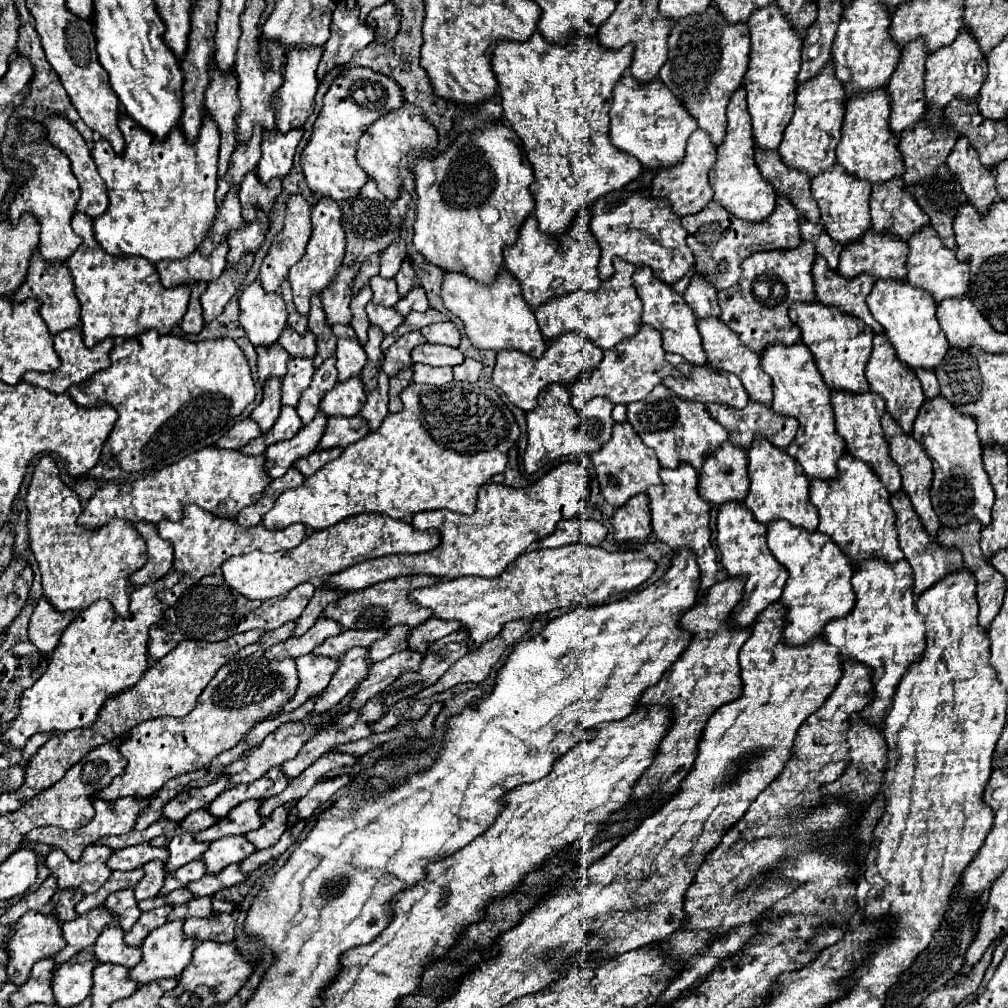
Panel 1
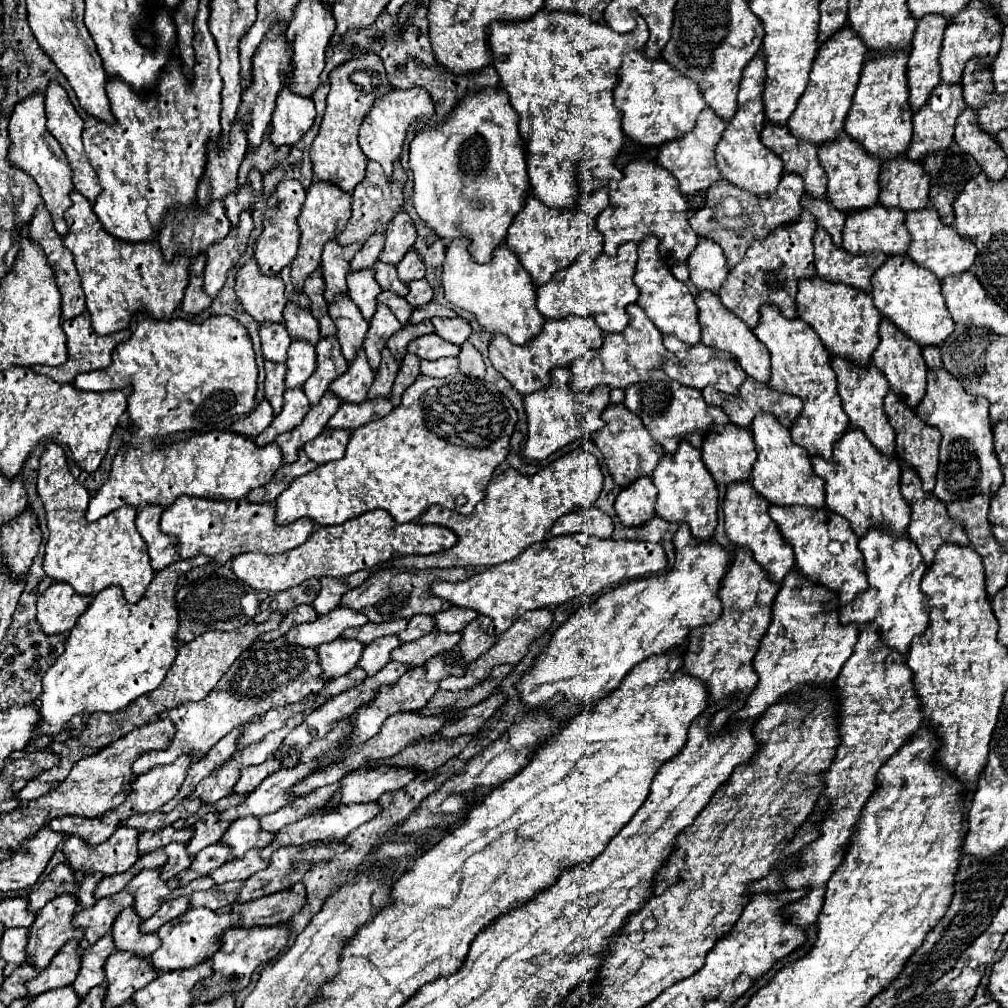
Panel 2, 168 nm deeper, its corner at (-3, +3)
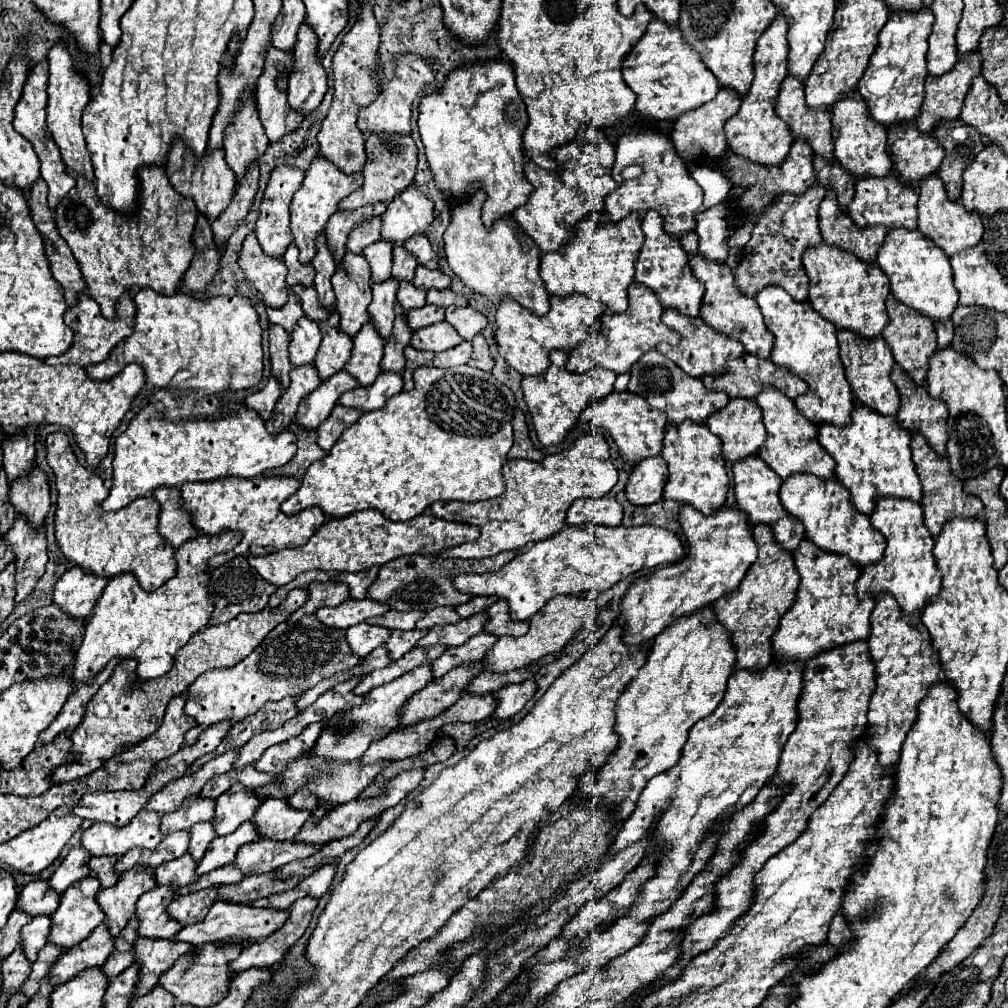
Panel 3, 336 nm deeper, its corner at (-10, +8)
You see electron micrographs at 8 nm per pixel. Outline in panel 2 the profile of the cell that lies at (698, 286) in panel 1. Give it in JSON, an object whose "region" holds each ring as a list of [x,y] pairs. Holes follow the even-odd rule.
{"region":[[[699,237],[693,255],[687,259],[687,265],[697,291],[707,289],[711,293],[719,293],[719,287],[729,273],[721,247],[717,243],[711,243],[711,239],[703,237]]]}

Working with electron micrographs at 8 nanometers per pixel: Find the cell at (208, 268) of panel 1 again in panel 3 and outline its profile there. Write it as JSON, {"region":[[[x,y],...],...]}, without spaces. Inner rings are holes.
{"region":[[[176,142],[174,148],[170,150],[170,156],[168,156],[164,168],[166,168],[170,184],[186,198],[192,198],[198,212],[202,216],[206,216],[208,220],[216,220],[222,214],[222,210],[226,210],[226,206],[230,206],[232,196],[236,192],[236,180],[224,160],[224,150],[218,150],[218,154],[210,154],[210,158],[206,158],[206,154],[204,154],[202,162],[194,162],[190,150],[184,150],[184,144]]]}

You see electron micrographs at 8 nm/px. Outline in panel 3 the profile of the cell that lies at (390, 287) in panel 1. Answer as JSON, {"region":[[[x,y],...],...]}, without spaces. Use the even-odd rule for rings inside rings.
{"region":[[[394,246],[394,266],[392,266],[392,278],[394,280],[412,282],[416,266],[418,266],[418,262],[414,260],[414,256],[410,256],[404,250],[404,246]]]}

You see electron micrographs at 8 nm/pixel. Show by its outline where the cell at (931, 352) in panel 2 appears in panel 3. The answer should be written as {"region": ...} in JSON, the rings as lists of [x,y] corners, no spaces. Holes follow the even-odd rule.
{"region":[[[942,322],[942,326],[936,326],[938,336],[938,350],[944,350],[952,342],[952,322]]]}

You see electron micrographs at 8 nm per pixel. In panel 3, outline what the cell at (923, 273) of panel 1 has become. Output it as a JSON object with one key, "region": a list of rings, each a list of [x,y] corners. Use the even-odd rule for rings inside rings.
{"region":[[[938,176],[926,178],[926,182],[922,182],[922,186],[920,186],[918,196],[920,196],[920,200],[918,200],[918,230],[926,238],[930,238],[938,248],[942,248],[946,256],[954,256],[958,252],[970,250],[982,240],[984,228],[982,228],[980,216],[976,212],[968,212],[958,202],[950,202],[946,196],[946,190],[942,186],[942,180]]]}

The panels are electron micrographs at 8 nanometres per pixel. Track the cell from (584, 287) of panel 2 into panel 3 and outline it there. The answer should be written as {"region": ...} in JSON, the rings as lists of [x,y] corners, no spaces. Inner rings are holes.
{"region":[[[606,214],[600,220],[586,218],[576,226],[574,242],[562,246],[562,250],[554,254],[542,256],[540,276],[550,296],[566,298],[570,294],[586,294],[598,298],[608,312],[622,314],[628,308],[628,288],[634,282],[634,264],[642,244],[644,234],[638,214],[630,214],[618,224],[610,224]]]}

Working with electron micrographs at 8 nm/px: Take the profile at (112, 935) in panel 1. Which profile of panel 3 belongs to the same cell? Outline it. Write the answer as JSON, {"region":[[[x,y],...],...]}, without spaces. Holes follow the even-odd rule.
{"region":[[[156,886],[154,890],[140,896],[136,902],[136,918],[140,922],[138,936],[144,938],[174,938],[182,928],[180,922],[172,922],[166,914],[166,906],[174,900],[176,892],[170,892],[166,886]]]}

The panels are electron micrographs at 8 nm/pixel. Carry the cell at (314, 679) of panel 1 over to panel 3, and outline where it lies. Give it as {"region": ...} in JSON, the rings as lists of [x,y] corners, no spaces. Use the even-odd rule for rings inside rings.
{"region":[[[362,622],[358,626],[348,628],[344,632],[344,636],[346,636],[346,642],[348,642],[352,654],[356,654],[358,658],[364,658],[374,648],[378,648],[386,642],[386,638],[390,636],[390,630],[382,628],[382,626],[368,626],[366,622]]]}

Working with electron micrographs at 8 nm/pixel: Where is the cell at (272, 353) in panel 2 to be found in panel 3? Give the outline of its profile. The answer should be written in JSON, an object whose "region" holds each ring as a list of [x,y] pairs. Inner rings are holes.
{"region":[[[290,292],[290,300],[286,302],[286,306],[274,310],[274,308],[268,308],[268,320],[270,320],[270,326],[282,326],[288,334],[294,330],[296,322],[304,316],[304,310],[298,302],[298,298],[294,298],[294,292]]]}

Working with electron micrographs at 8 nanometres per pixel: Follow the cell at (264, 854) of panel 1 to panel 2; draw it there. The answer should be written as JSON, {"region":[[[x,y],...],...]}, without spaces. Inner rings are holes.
{"region":[[[375,801],[375,803],[365,803],[365,805],[339,805],[339,807],[335,807],[333,811],[327,811],[327,813],[313,813],[313,815],[293,823],[291,827],[279,831],[275,835],[275,841],[271,845],[267,845],[265,849],[261,849],[261,857],[269,859],[279,847],[285,847],[285,845],[307,845],[307,843],[343,841],[355,827],[371,821],[375,815],[379,815],[379,811],[381,811],[381,805]]]}

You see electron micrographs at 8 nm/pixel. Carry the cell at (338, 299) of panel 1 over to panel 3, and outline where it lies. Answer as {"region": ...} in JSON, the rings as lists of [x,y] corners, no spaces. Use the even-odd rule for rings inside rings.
{"region":[[[374,204],[374,206],[366,206],[362,210],[354,210],[354,212],[336,212],[324,230],[326,236],[326,244],[334,256],[334,260],[340,264],[346,256],[346,242],[350,232],[360,226],[362,222],[372,220],[374,216],[382,216],[386,212],[386,204]]]}

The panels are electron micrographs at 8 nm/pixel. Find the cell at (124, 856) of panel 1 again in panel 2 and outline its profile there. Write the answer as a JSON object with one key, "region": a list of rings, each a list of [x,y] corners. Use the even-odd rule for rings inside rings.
{"region":[[[171,825],[159,829],[159,831],[145,831],[139,835],[139,851],[147,853],[153,849],[161,849],[173,841],[183,841],[187,843],[187,839],[191,839],[191,827],[185,829],[175,829]]]}

